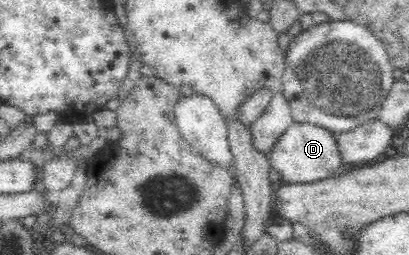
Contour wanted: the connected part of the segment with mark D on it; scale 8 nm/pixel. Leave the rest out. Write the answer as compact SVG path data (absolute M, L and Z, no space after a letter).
M292 122L269 151L271 168L280 173L282 182L311 183L334 177L342 172L341 157L333 133L312 123Z

